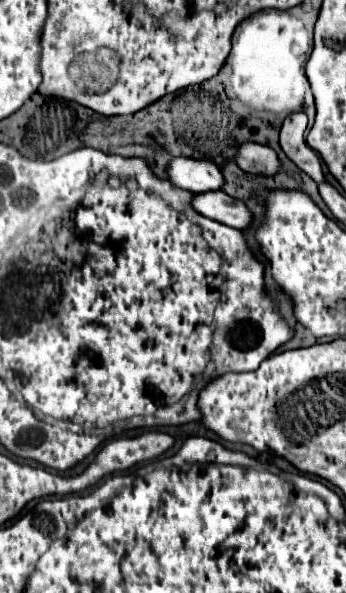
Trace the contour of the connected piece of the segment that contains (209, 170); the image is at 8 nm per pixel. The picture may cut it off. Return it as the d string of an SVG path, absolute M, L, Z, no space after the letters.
M173 158L167 172L169 180L183 190L209 192L209 190L221 190L223 186L223 174L211 160Z

